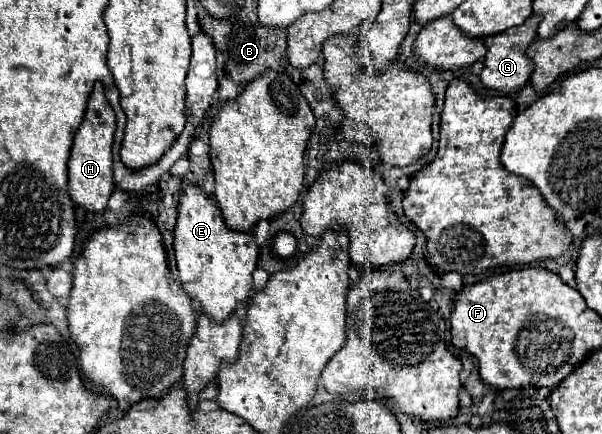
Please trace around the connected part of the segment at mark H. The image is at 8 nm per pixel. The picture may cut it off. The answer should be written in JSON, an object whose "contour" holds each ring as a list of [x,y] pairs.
{"contour":[[[102,84],[94,86],[94,92],[90,96],[84,122],[80,124],[74,146],[68,162],[68,194],[72,202],[78,208],[84,208],[86,212],[100,214],[104,212],[110,194],[114,192],[114,178],[112,178],[112,142],[114,142],[114,130],[116,130],[116,116],[112,106],[108,104]]]}

